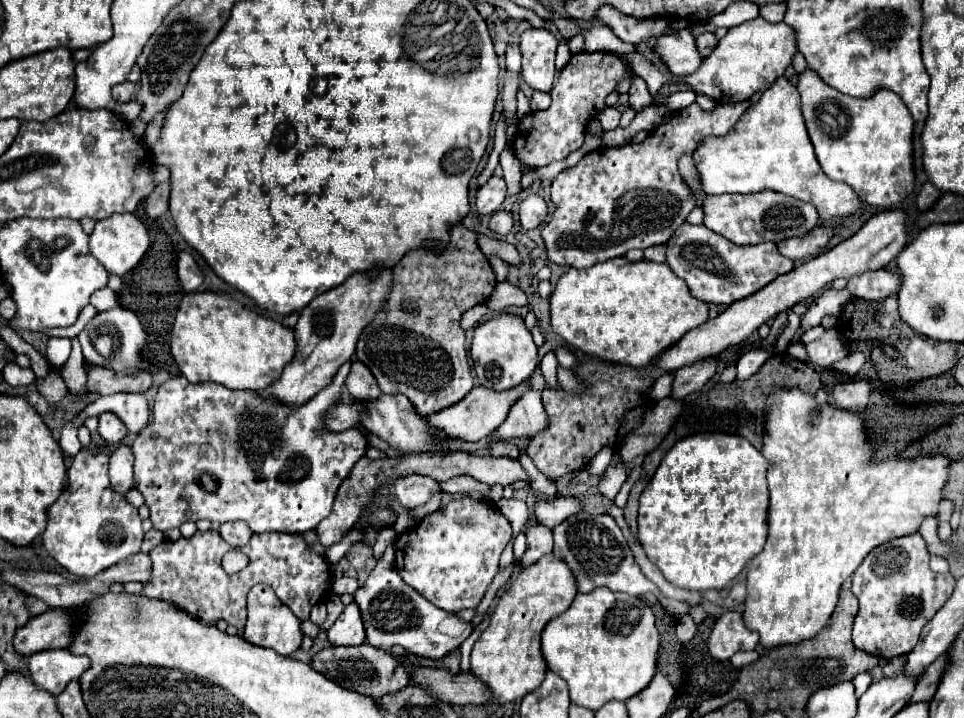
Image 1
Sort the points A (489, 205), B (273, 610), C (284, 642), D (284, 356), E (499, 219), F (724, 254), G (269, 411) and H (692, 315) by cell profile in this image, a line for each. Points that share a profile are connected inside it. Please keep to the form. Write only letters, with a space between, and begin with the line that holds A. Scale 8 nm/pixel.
A
B C
D
E
F
G
H

